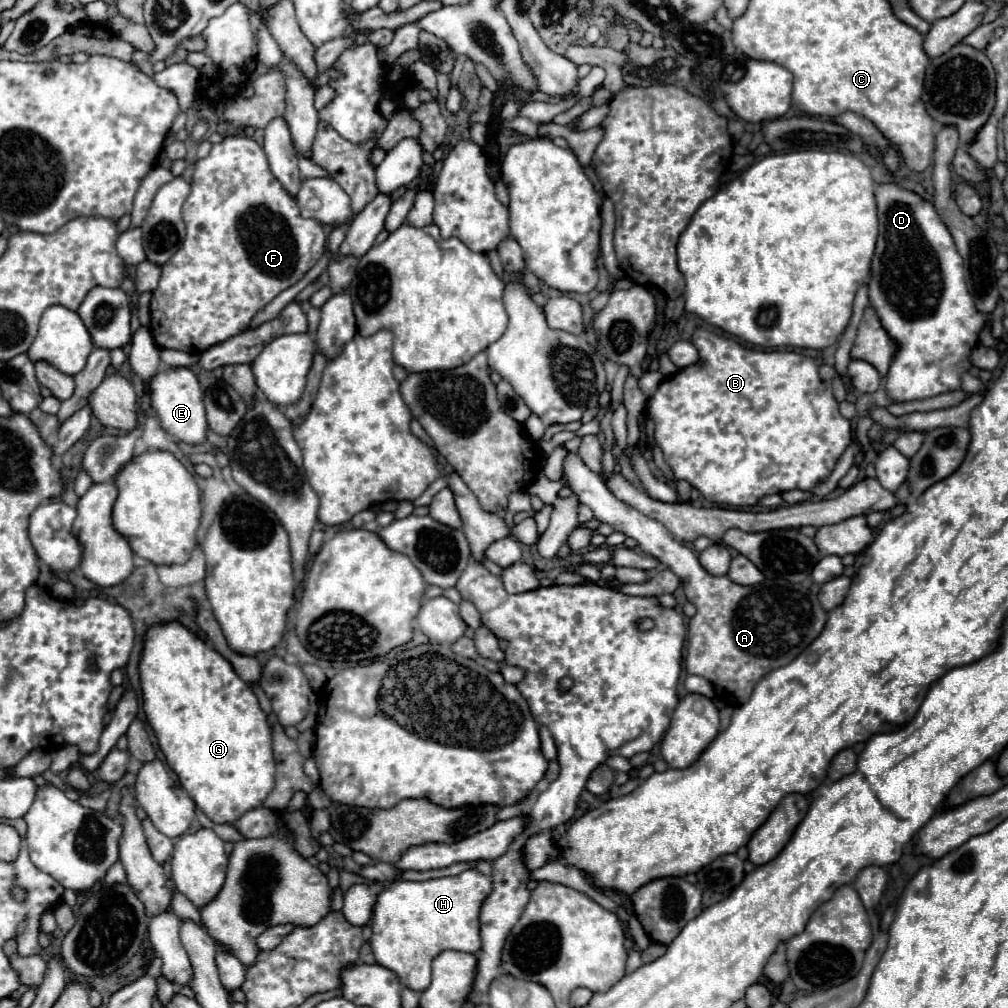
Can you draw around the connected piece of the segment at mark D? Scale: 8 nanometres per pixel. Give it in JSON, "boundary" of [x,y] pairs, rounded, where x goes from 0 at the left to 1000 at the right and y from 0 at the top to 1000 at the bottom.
{"boundary":[[[872,182],[868,186],[868,197],[872,207],[872,237],[860,285],[864,305],[868,305],[876,324],[880,324],[880,330],[892,340],[892,352],[888,352],[880,370],[880,390],[886,398],[896,400],[947,388],[953,384],[953,370],[963,364],[961,350],[975,326],[975,313],[967,309],[967,301],[963,301],[963,293],[955,277],[955,257],[926,201],[918,199],[908,189],[892,186],[890,182]]]}

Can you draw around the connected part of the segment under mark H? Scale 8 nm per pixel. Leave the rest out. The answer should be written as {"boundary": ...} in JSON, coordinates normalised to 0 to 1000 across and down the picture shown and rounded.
{"boundary":[[[463,862],[451,870],[426,874],[392,874],[374,888],[368,912],[368,941],[372,953],[398,971],[398,975],[420,985],[428,975],[428,955],[439,943],[459,943],[473,947],[477,943],[475,904],[489,884],[485,870]]]}

